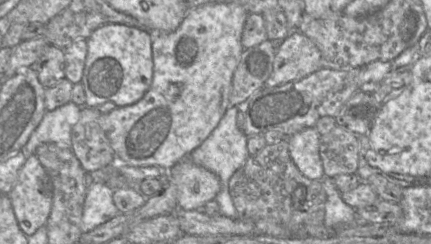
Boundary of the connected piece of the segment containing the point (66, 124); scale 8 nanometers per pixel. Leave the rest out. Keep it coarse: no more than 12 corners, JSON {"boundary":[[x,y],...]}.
{"boundary":[[69,102],[46,111],[24,151],[43,143],[72,150],[81,107]]}

